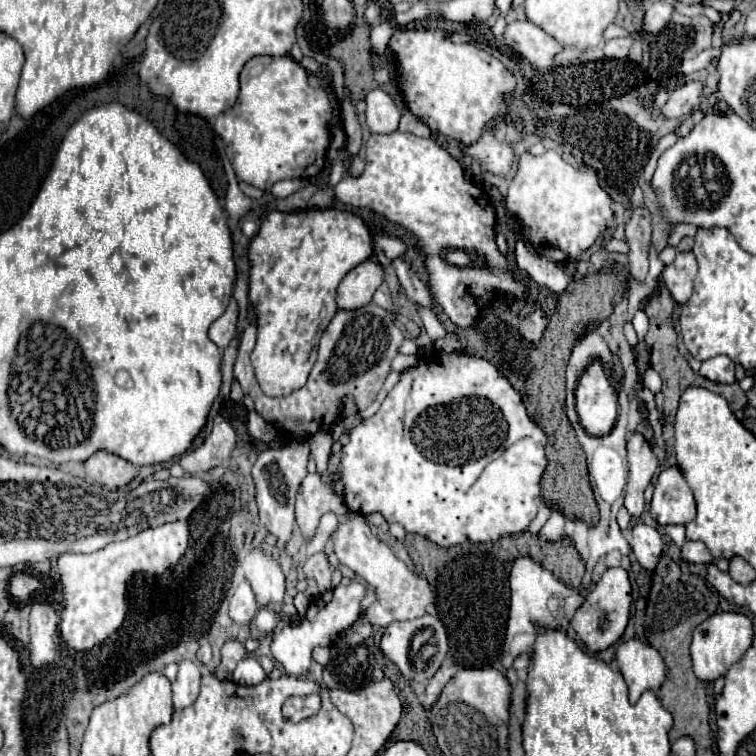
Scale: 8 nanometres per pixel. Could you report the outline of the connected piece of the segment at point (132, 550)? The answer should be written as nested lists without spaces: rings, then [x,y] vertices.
[[[185,521],[165,523],[161,527],[143,531],[119,543],[111,543],[101,551],[81,555],[65,553],[57,559],[57,573],[63,587],[63,609],[59,633],[67,655],[77,655],[99,645],[117,627],[121,627],[127,613],[127,587],[135,574],[161,575],[173,567],[185,553],[189,541],[189,525]]]

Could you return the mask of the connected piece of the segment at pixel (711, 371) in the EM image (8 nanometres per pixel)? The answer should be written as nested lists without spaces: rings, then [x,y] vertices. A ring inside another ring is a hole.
[[[717,355],[703,361],[699,375],[717,383],[735,383],[735,365],[727,355]]]

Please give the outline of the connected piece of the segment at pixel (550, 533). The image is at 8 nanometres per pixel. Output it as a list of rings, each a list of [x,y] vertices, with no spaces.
[[[553,511],[549,521],[541,527],[539,535],[541,535],[541,539],[553,543],[553,541],[559,541],[563,537],[563,527],[565,527],[565,517],[559,511]]]

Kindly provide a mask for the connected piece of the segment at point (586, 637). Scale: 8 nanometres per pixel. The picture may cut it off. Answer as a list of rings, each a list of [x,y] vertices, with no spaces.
[[[621,567],[607,569],[599,579],[599,583],[595,585],[595,589],[585,597],[583,605],[573,615],[571,627],[591,653],[599,653],[611,647],[625,633],[629,611],[631,611],[631,583],[627,571]]]

